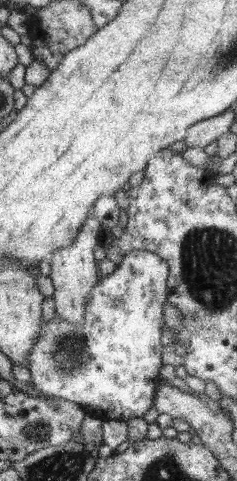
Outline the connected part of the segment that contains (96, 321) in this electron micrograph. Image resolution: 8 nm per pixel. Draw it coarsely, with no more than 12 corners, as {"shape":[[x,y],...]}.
{"shape":[[124,255],[84,323],[41,324],[34,391],[127,421],[154,408],[169,267]]}

